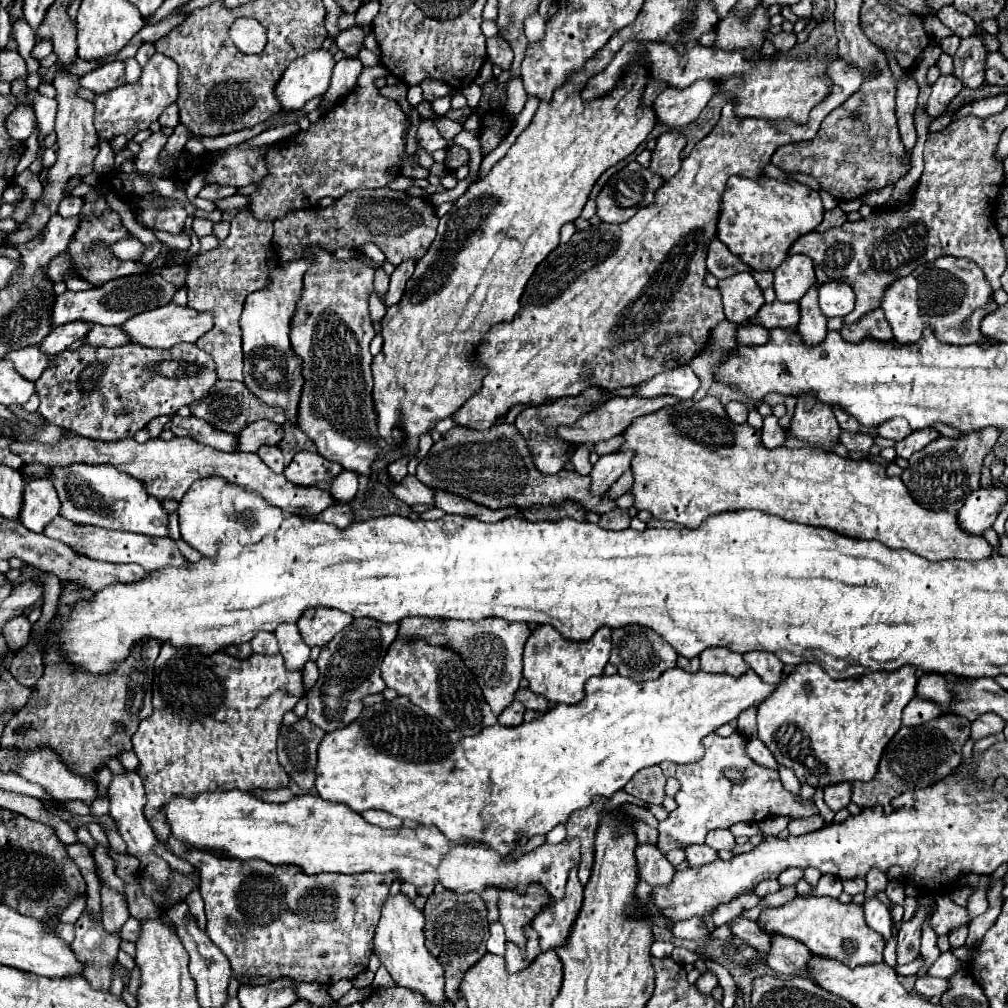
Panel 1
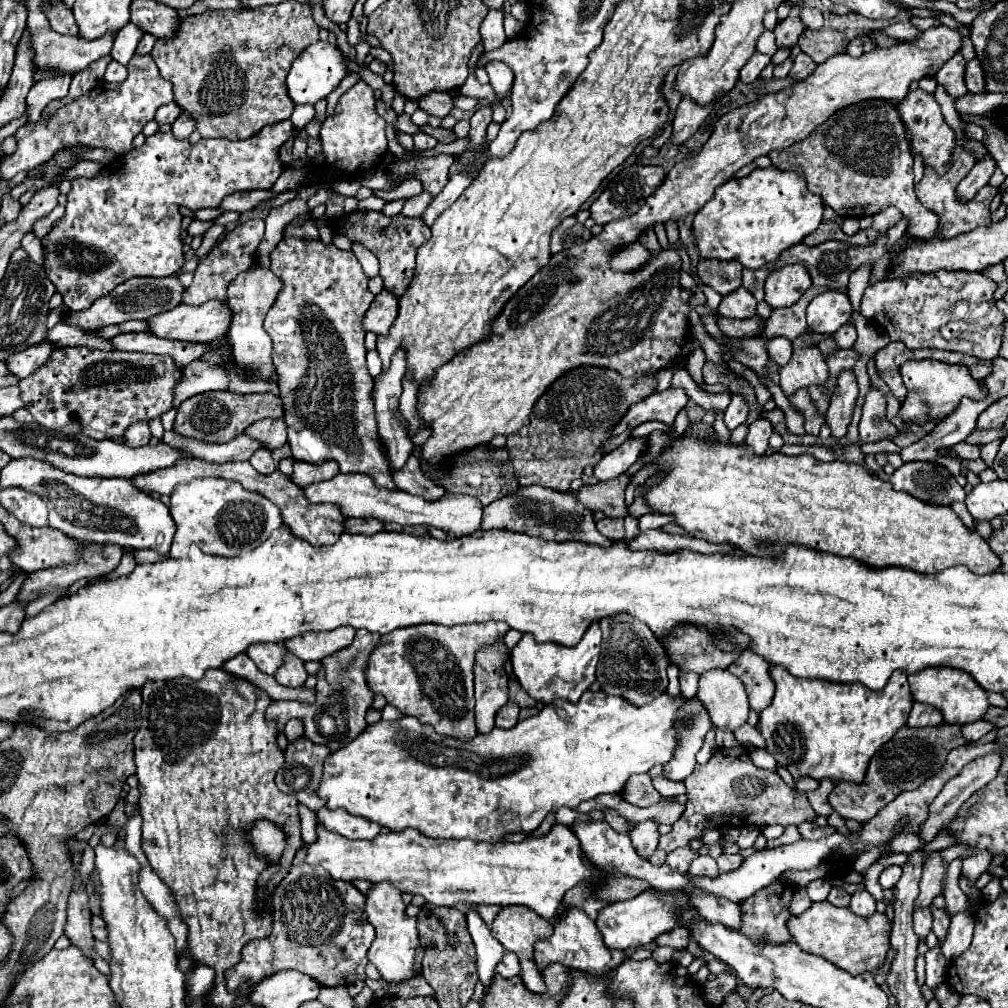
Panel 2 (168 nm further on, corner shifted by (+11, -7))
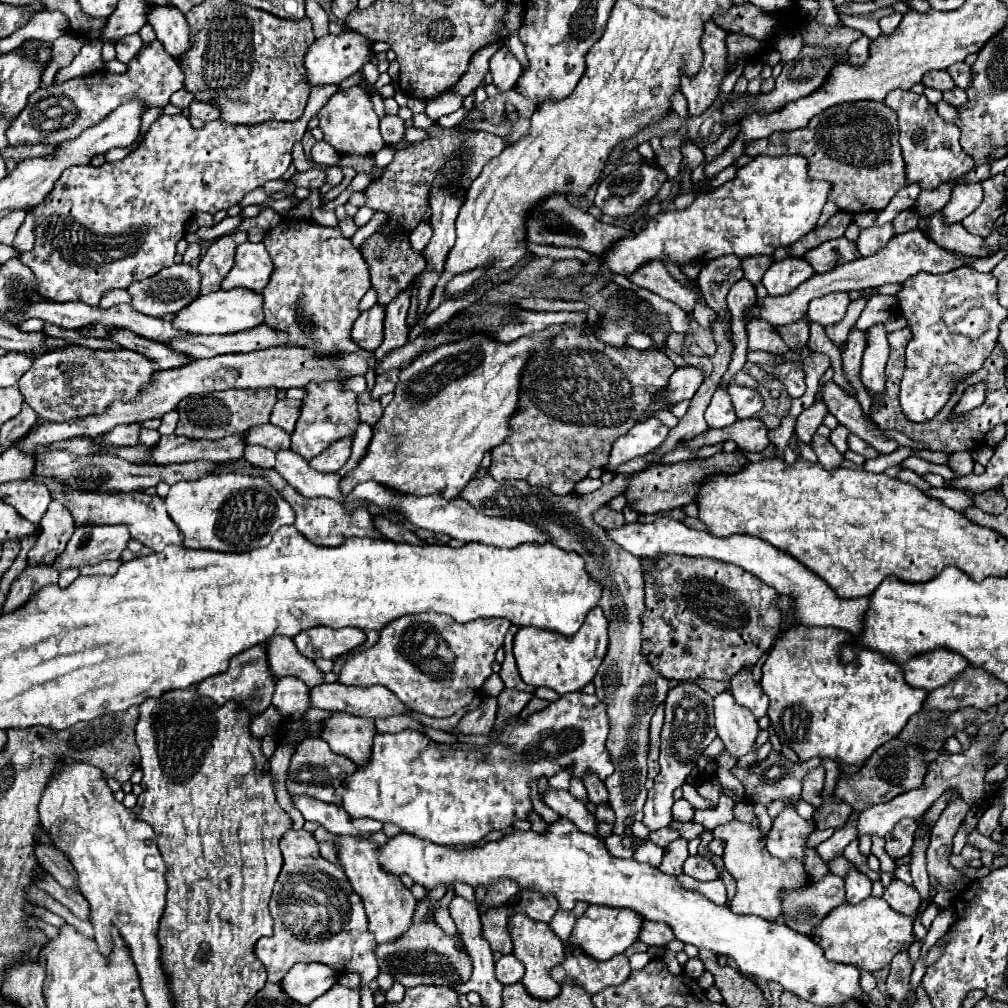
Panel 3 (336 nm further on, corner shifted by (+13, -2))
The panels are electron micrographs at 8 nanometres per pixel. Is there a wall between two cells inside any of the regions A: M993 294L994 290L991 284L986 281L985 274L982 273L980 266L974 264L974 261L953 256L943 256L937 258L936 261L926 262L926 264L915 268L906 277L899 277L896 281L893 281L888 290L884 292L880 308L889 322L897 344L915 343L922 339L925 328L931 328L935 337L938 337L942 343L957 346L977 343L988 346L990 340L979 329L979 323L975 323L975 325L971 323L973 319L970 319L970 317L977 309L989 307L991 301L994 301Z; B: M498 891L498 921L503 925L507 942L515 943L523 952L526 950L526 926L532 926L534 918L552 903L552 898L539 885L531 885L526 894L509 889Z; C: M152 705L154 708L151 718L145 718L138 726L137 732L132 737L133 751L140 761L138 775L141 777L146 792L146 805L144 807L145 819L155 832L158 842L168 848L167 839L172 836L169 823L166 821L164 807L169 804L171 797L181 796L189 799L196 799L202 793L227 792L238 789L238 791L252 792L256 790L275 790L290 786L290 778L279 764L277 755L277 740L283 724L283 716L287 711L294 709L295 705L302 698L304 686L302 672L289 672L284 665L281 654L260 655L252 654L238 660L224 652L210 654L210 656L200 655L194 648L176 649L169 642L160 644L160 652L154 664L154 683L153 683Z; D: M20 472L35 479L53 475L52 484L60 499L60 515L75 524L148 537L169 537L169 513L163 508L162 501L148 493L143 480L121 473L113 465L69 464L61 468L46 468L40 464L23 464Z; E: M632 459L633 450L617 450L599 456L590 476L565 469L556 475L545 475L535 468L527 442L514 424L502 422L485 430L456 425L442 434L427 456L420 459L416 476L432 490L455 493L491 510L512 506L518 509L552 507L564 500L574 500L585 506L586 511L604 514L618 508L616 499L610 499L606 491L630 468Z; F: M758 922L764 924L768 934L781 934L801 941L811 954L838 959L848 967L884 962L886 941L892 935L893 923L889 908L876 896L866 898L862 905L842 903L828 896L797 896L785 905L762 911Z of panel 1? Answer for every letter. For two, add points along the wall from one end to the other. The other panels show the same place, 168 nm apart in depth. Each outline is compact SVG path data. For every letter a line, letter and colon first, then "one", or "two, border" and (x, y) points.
A: one
B: one
C: one
D: one
E: two, border (590, 476), (590, 489), (595, 494), (605, 492)
F: two, border (862, 905), (864, 920), (882, 936), (885, 942)

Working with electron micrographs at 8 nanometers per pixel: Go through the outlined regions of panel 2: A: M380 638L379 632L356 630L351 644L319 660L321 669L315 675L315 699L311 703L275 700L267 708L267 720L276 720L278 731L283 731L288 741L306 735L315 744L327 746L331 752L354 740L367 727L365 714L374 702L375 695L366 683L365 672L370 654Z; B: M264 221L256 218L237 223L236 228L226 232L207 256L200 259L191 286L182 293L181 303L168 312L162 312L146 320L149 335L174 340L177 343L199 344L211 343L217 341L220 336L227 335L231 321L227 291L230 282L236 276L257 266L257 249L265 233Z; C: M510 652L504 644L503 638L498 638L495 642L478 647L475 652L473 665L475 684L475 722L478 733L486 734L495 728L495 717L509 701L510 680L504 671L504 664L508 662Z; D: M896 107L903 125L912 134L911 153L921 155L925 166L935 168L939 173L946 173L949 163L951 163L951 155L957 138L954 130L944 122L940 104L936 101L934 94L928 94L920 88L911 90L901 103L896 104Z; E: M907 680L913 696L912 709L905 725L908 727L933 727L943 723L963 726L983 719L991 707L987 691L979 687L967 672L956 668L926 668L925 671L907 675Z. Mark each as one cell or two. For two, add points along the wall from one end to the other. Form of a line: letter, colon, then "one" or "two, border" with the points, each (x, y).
A: two, border (283, 730), (282, 727), (290, 719), (296, 718), (301, 721), (304, 734)
B: two, border (181, 303), (201, 304), (210, 299), (226, 303)
C: one
D: one
E: two, border (913, 701), (920, 701), (935, 707), (941, 714), (944, 722)

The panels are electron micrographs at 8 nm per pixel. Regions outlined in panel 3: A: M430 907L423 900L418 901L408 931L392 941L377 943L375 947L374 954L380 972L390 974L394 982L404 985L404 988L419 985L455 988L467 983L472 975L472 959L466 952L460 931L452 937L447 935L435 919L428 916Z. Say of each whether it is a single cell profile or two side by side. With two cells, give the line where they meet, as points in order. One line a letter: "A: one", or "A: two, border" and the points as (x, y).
A: one

